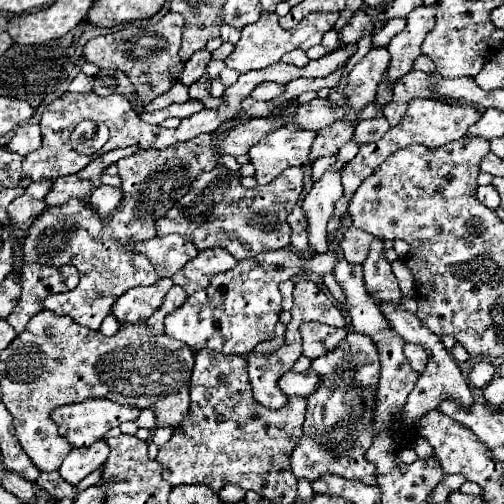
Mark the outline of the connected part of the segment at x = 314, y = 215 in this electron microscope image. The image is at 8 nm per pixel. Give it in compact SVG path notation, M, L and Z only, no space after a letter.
M347 164L335 170L325 170L325 174L313 184L311 192L303 200L303 210L309 220L309 244L315 252L327 250L327 222L333 216L335 202L343 196L341 172Z

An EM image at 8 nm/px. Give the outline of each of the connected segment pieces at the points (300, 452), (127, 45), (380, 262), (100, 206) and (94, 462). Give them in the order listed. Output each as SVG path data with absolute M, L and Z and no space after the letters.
M349 332L337 348L311 360L311 370L321 378L321 384L311 396L307 396L307 412L303 422L303 436L297 448L291 452L291 470L297 478L317 480L327 474L335 474L347 480L359 480L363 484L377 484L377 466L365 458L365 452L377 438L375 410L377 398L371 404L371 422L365 422L367 404L363 394L377 392L379 386L379 350L371 336Z
M167 12L157 24L147 24L143 28L127 26L115 34L91 38L83 48L83 58L99 68L117 68L125 72L135 86L135 96L143 104L149 104L159 94L165 94L183 72L183 62L177 56L181 46L181 28L183 16Z
M375 240L371 244L369 256L363 262L365 270L365 286L381 302L391 302L395 306L401 304L401 290L397 278L391 270L391 264L383 258L383 240Z
M99 186L91 194L91 206L101 218L107 218L119 206L121 198L123 198L121 190L111 188L111 186Z
M105 440L95 442L91 448L73 448L65 456L59 474L69 484L79 484L89 472L103 466L107 456L109 456L109 444Z

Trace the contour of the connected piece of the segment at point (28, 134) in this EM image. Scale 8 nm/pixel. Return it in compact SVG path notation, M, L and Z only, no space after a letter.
M23 124L15 130L13 138L9 140L7 148L21 156L27 156L33 150L41 148L41 130L39 124Z

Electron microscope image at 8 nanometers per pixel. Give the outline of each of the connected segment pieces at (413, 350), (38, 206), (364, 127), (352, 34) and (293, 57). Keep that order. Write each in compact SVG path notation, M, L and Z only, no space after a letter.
M405 344L405 356L415 372L423 372L427 364L427 352L423 352L423 348L417 348L417 344Z
M21 196L7 206L7 214L11 216L11 224L27 224L43 210L43 200L35 200L31 196Z
M375 118L375 120L363 120L363 124L355 126L355 134L359 136L359 142L373 142L379 140L389 130L387 118Z
M359 10L359 12L355 12L355 16L353 16L353 20L347 24L347 28L343 28L343 30L339 32L341 46L343 46L343 44L353 44L353 42L357 42L361 36L365 36L365 34L369 34L369 32L373 32L373 22L369 20L369 16L367 16L363 10Z
M291 50L291 52L283 54L281 60L285 64L293 64L293 66L305 66L309 62L309 58L307 58L307 54L303 50Z

